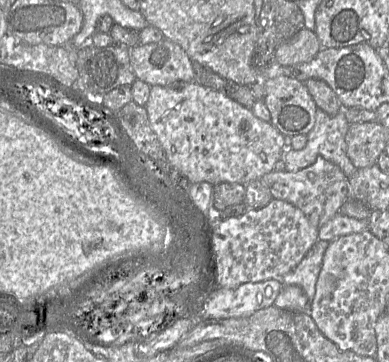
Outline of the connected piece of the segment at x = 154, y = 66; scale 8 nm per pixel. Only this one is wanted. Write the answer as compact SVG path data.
M167 39L133 47L130 64L136 79L150 86L194 81L192 60L178 44Z

